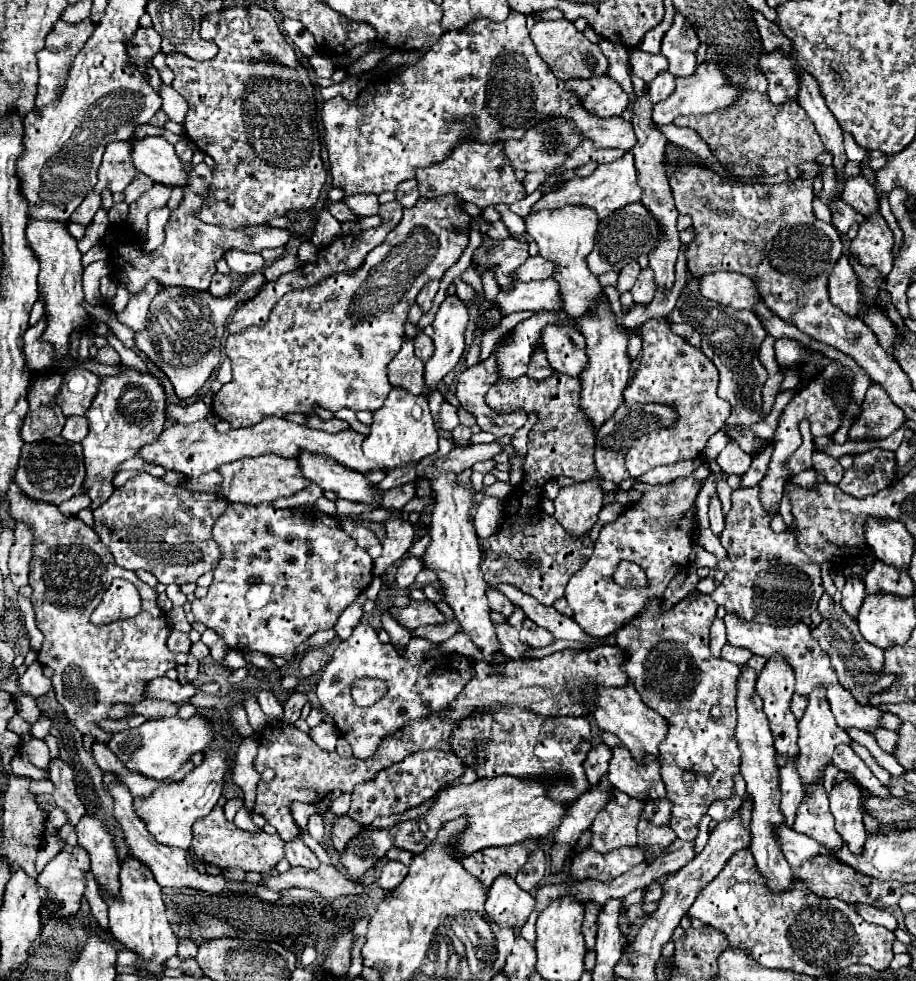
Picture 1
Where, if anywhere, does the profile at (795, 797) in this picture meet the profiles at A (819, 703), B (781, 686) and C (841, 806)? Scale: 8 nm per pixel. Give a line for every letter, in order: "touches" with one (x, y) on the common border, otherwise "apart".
A: touches (799, 776)
B: touches (787, 763)
C: apart

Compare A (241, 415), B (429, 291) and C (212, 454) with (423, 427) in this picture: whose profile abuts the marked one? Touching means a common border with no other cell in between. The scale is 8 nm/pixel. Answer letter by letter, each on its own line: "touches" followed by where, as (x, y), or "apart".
A: touches (383, 401)
B: apart
C: touches (363, 451)

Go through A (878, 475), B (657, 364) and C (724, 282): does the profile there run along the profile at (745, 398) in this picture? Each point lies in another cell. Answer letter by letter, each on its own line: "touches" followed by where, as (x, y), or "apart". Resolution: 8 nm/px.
A: apart
B: touches (717, 384)
C: touches (719, 303)

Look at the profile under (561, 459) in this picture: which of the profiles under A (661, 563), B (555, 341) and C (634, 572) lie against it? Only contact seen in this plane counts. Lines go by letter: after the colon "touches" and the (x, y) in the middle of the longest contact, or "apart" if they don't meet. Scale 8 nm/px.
A: touches (579, 569)
B: touches (567, 375)
C: apart

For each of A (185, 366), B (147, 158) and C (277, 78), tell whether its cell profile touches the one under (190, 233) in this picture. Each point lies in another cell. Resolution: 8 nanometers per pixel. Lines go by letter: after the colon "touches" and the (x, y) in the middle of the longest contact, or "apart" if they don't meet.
A: touches (185, 287)
B: touches (186, 178)
C: touches (200, 207)

